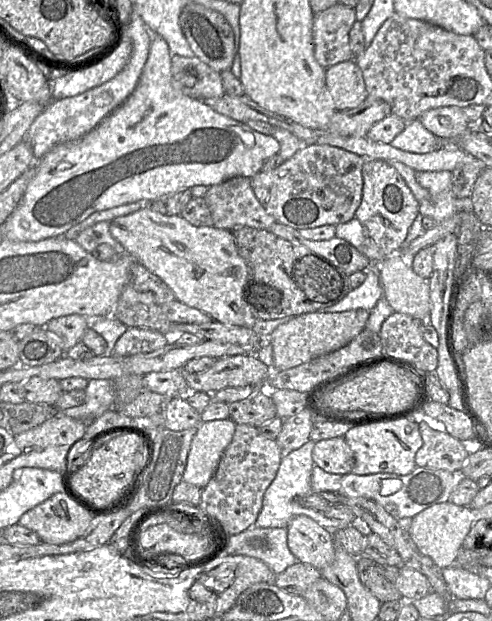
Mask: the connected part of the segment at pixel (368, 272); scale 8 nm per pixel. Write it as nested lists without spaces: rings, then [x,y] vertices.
[[[370,261],[368,263],[368,268],[362,270],[365,272],[365,280],[364,282],[358,286],[357,288],[351,289],[339,302],[336,304],[329,306],[323,310],[317,312],[329,312],[336,313],[342,311],[348,311],[352,309],[365,309],[371,311],[374,306],[377,304],[379,299],[382,297],[382,285],[380,283],[380,279],[375,273],[375,271],[370,267]]]

